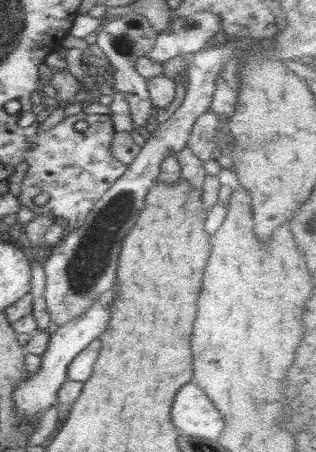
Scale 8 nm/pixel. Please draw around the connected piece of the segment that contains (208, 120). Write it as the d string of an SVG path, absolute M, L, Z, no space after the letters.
M209 110L197 118L191 129L188 147L193 152L193 156L197 156L197 159L202 162L202 165L212 158L212 151L218 148L217 140L220 133L217 126L219 124L219 116Z

